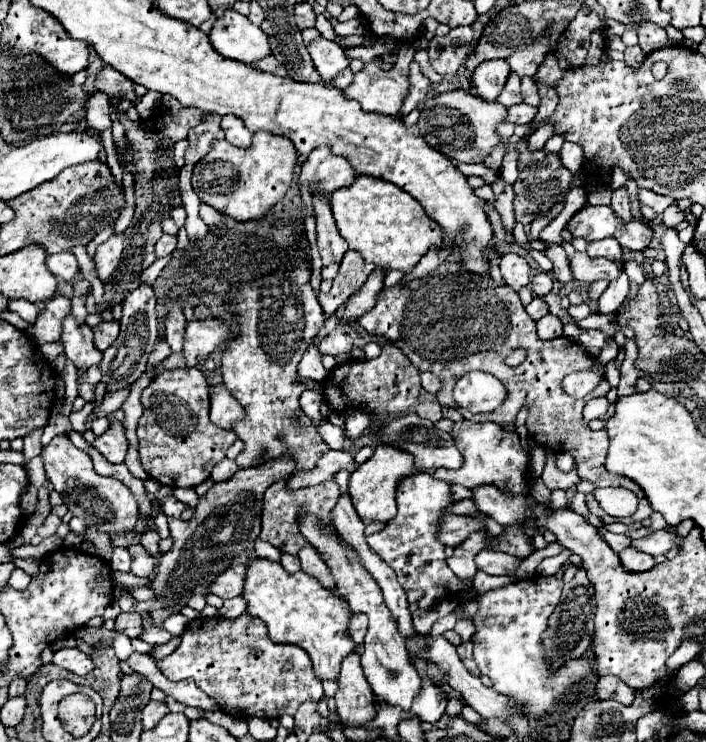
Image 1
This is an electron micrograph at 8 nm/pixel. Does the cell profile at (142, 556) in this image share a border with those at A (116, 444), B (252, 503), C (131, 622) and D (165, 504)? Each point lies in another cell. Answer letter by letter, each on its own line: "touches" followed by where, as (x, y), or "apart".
A: apart
B: touches (155, 570)
C: apart
D: apart

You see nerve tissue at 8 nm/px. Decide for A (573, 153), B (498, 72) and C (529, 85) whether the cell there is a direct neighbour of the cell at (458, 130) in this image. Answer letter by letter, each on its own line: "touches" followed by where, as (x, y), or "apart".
A: apart
B: touches (482, 98)
C: apart

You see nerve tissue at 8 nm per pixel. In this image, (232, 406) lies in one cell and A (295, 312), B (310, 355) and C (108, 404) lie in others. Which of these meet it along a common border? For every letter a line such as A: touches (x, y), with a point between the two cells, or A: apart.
A: touches (238, 403)
B: apart
C: apart

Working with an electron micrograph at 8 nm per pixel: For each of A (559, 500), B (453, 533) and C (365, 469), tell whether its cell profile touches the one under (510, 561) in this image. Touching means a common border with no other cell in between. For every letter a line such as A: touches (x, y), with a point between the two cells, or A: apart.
A: apart
B: apart
C: apart

